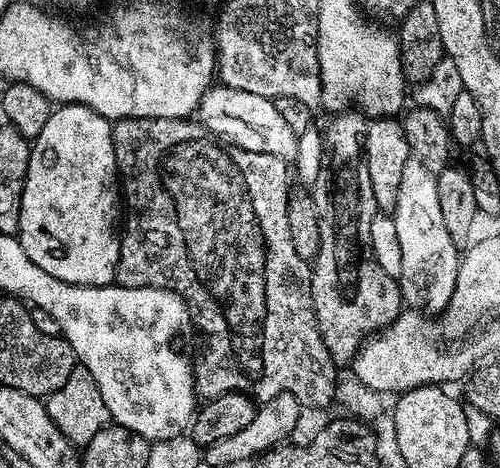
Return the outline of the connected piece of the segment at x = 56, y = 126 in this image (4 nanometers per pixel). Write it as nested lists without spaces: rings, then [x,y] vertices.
[[[58,105],[43,132],[39,132],[39,136],[31,142],[19,220],[19,241],[23,252],[27,252],[31,261],[43,268],[43,272],[72,286],[110,285],[115,279],[120,256],[119,219],[122,214],[123,194],[119,189],[110,119],[96,114],[90,106]]]

